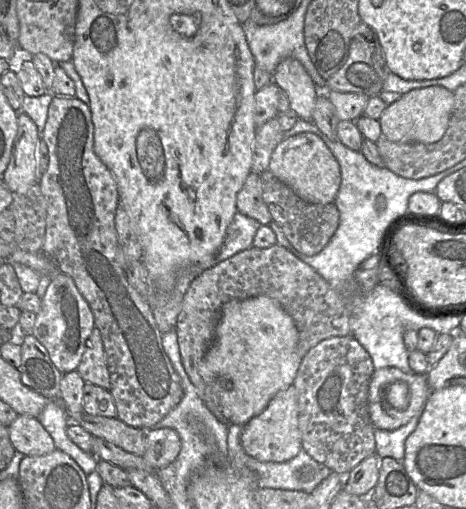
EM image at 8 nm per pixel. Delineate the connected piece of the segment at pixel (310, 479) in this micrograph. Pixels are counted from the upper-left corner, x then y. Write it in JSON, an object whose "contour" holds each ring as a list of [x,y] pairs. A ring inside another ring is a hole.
{"contour":[[[229,424],[227,437],[227,465],[233,469],[248,469],[256,476],[259,488],[275,488],[285,490],[297,490],[311,493],[317,485],[332,472],[325,465],[318,463],[305,450],[301,450],[297,456],[286,462],[262,462],[249,456],[243,449],[240,436],[243,426]]]}

